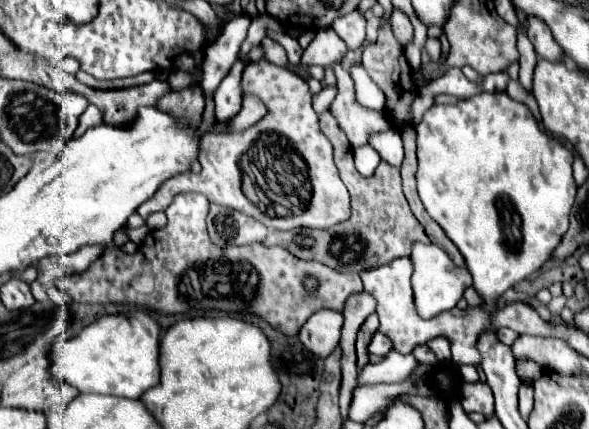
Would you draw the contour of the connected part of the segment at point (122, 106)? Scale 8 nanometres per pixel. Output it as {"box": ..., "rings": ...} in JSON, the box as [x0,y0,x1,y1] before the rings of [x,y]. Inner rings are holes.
{"box":[63,76,169,124],"rings":[[[73,76],[63,78],[65,92],[77,92],[81,96],[85,96],[89,100],[89,104],[95,104],[103,116],[105,122],[109,124],[129,124],[129,120],[133,120],[133,116],[137,116],[137,108],[141,106],[155,106],[157,100],[169,92],[167,82],[159,82],[153,80],[151,84],[145,86],[135,86],[135,88],[127,88],[127,90],[93,90],[85,84],[79,84]]]}

